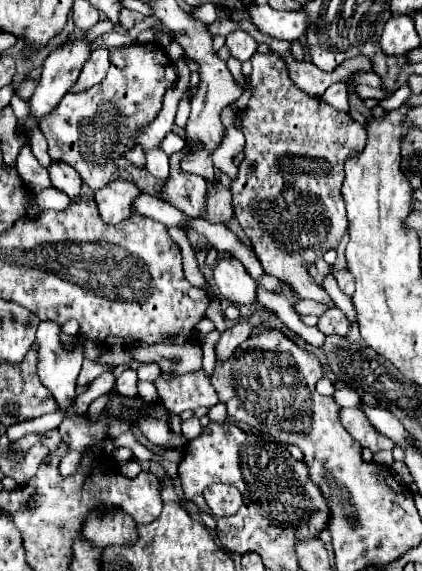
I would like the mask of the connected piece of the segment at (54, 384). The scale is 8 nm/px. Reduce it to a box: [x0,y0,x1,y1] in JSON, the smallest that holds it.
[36,320,84,410]

